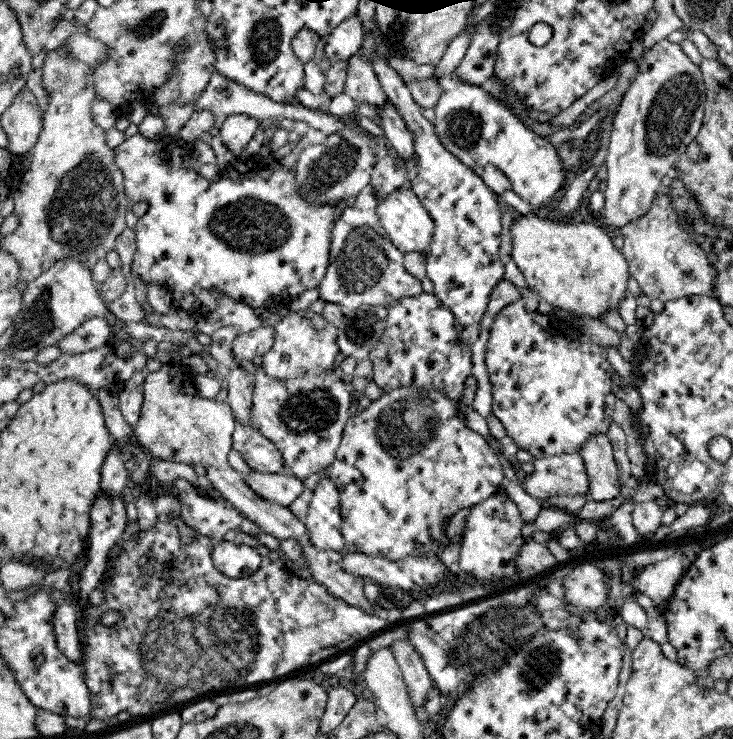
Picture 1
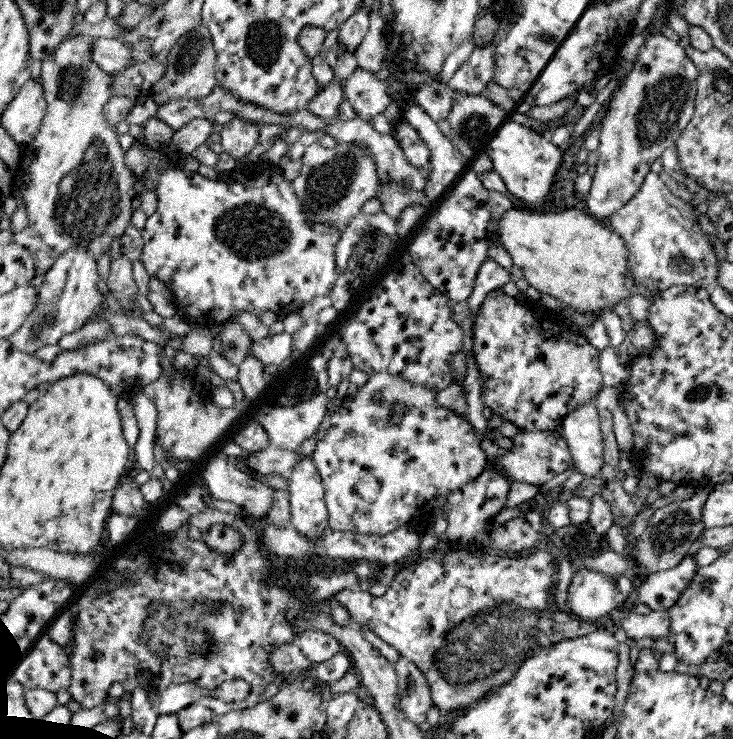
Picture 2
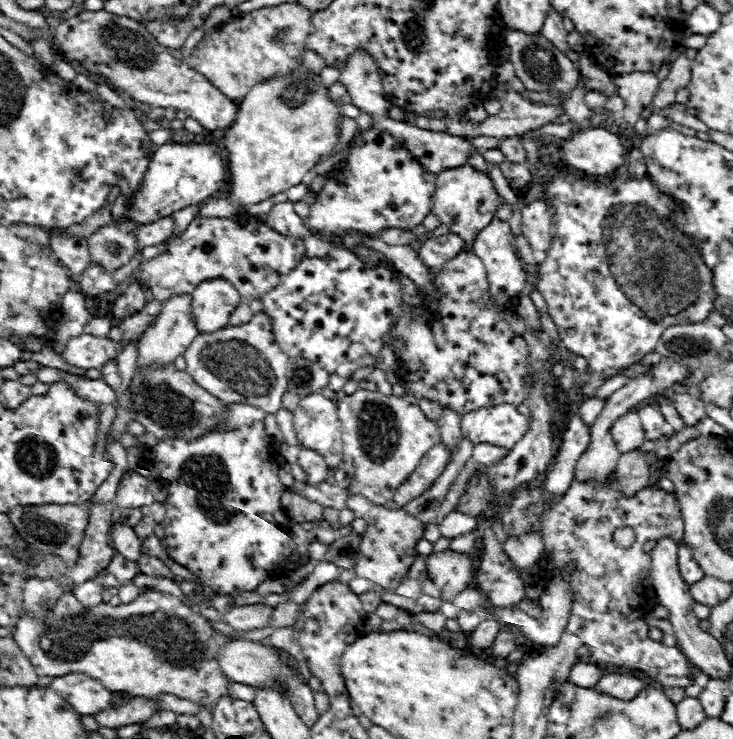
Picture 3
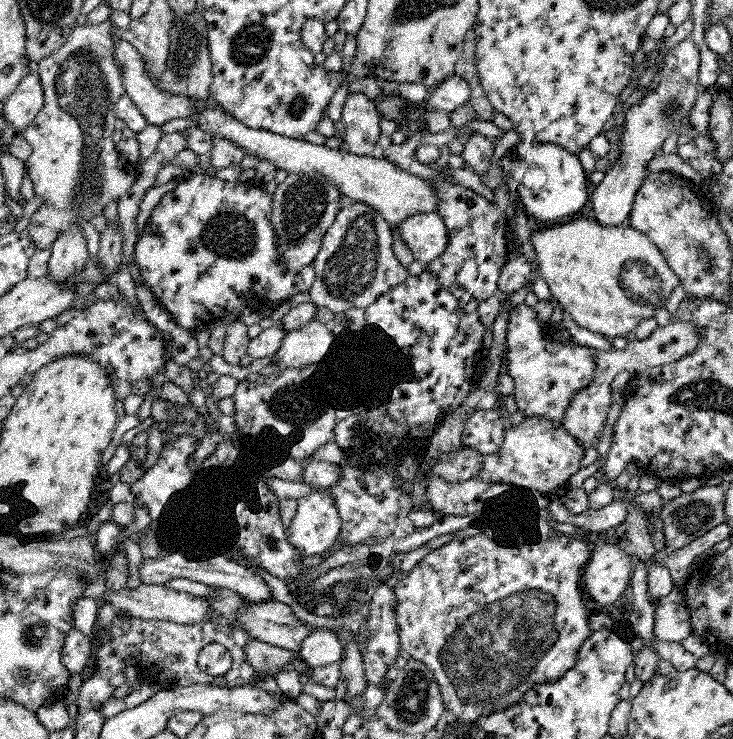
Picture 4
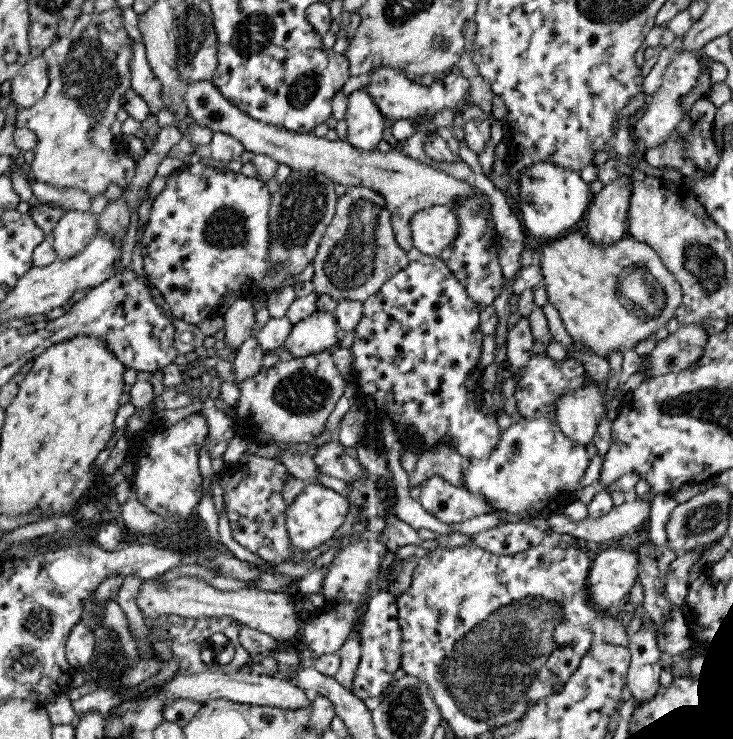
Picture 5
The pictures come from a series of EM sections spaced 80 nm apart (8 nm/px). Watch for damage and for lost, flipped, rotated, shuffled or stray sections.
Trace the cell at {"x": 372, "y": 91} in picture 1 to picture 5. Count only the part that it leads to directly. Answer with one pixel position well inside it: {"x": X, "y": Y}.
{"x": 366, "y": 122}

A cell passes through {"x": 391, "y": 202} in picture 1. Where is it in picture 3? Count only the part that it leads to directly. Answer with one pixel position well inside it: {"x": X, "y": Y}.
{"x": 214, "y": 299}

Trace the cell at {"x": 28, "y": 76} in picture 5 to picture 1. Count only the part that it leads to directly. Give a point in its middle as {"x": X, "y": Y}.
{"x": 23, "y": 121}

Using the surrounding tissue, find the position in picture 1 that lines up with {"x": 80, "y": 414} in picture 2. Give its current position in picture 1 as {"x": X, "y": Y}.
{"x": 69, "y": 408}

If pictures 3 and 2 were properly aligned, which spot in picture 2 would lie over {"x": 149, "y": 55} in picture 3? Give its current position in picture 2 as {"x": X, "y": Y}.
{"x": 653, "y": 133}

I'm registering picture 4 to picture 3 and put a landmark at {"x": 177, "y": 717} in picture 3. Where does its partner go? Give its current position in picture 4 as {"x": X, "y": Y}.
{"x": 5, "y": 206}

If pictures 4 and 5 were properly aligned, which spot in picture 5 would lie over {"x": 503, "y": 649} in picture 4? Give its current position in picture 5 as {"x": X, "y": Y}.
{"x": 500, "y": 658}

